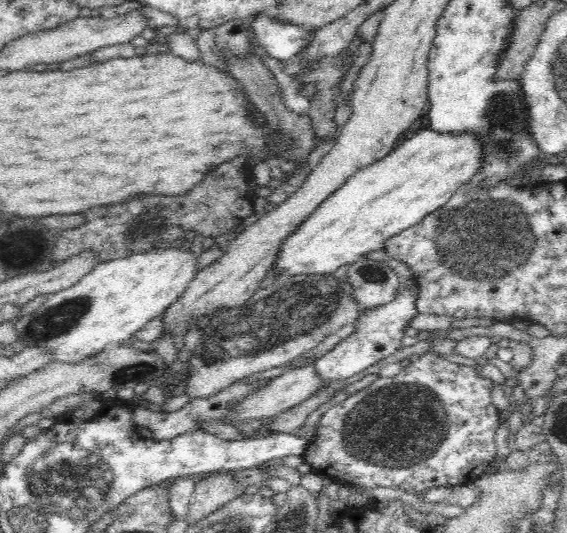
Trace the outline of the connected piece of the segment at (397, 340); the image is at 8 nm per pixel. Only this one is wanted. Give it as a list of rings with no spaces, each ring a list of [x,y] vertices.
[[[415,275],[407,282],[406,286],[396,294],[396,298],[380,308],[368,308],[363,310],[360,320],[355,323],[354,334],[341,340],[328,354],[314,360],[314,369],[318,371],[318,377],[322,379],[322,389],[328,388],[332,382],[345,380],[345,378],[362,374],[370,366],[375,366],[380,360],[392,355],[402,347],[401,340],[405,328],[409,327],[411,320],[419,313],[415,302],[417,298],[411,292],[411,286],[417,285]]]

